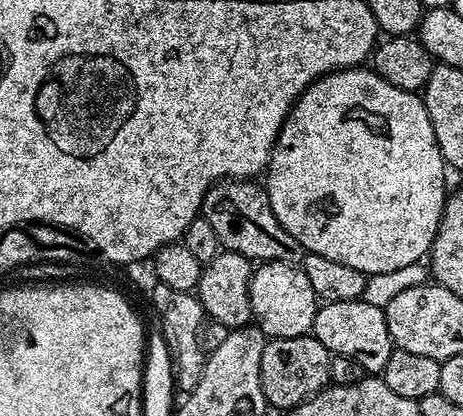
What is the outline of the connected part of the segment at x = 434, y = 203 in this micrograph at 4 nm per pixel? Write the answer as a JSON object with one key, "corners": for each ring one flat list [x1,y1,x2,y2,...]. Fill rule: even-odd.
{"corners":[[350,69,329,72,328,75,317,79,297,99,296,105,289,111,289,115,277,135,277,144,273,146,263,186,266,193,269,194,271,209,279,221,279,225,283,225,283,229,287,229,287,233,291,233,291,237,295,237,295,241,299,241,299,245,308,254,331,257,331,261,351,265,351,269,359,269,368,277,375,274,391,273,392,270,422,262,430,254,433,239,437,235,441,224,441,215,445,212,447,202,445,171,447,172,447,164,444,157,441,156,439,141,435,141,435,129,431,125,431,117,425,108,424,98,411,91,395,89,395,85,383,81,383,77,379,77,377,72,372,69]]}

